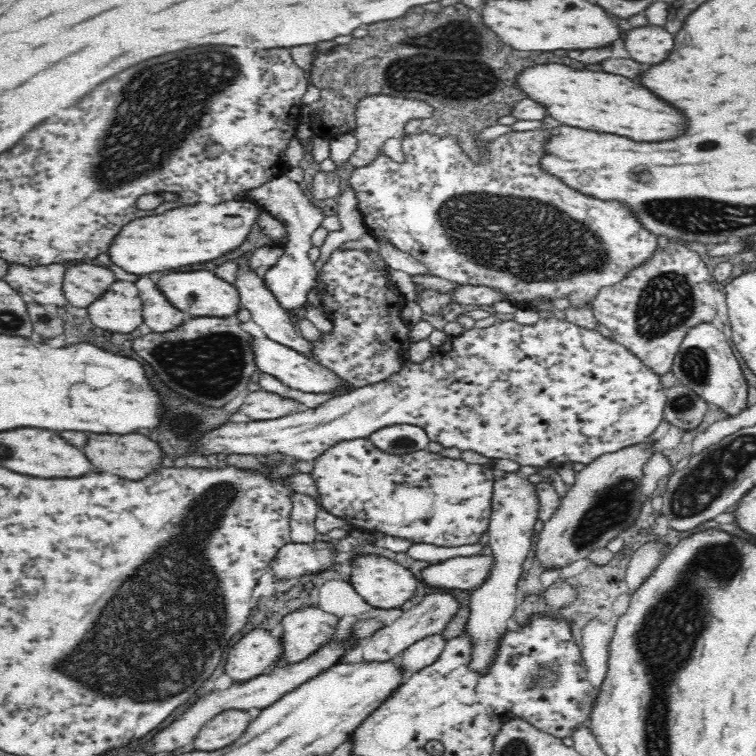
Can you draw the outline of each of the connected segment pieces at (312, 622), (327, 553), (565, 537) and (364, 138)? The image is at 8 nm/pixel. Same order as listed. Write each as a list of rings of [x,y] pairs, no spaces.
[[[320,606],[302,608],[284,616],[280,624],[282,654],[272,668],[286,668],[290,664],[298,664],[314,656],[320,650],[320,646],[326,646],[334,640],[338,622],[340,618],[324,612]]]
[[[312,542],[312,544],[286,544],[276,560],[270,564],[278,582],[292,580],[298,576],[326,572],[334,566],[336,552],[330,542]]]
[[[642,442],[642,444],[634,444],[628,448],[622,448],[618,452],[612,454],[604,454],[600,458],[596,458],[592,464],[588,464],[584,470],[578,470],[576,474],[576,482],[574,486],[570,486],[570,490],[566,492],[566,496],[562,498],[560,506],[556,508],[556,512],[550,516],[550,520],[544,524],[540,538],[536,540],[536,558],[544,564],[546,570],[550,568],[566,568],[572,566],[574,562],[586,560],[590,552],[606,548],[606,544],[624,534],[630,526],[634,526],[634,522],[638,520],[644,502],[644,466],[648,464],[648,460],[656,454],[654,444],[650,442]]]
[[[378,94],[372,98],[364,98],[358,108],[356,108],[356,128],[354,128],[354,136],[360,140],[358,150],[350,156],[348,164],[352,164],[354,168],[364,168],[372,162],[378,160],[378,156],[384,150],[384,142],[390,138],[398,138],[402,140],[404,136],[404,126],[408,124],[408,120],[414,118],[430,118],[434,112],[434,108],[424,102],[424,100],[414,100],[414,98],[390,98],[386,94]]]

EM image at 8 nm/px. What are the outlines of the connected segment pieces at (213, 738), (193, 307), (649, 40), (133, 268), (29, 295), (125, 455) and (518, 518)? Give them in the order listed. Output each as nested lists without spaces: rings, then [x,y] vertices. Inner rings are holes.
[[[226,710],[204,724],[204,728],[194,738],[194,746],[196,750],[204,750],[204,752],[226,748],[234,740],[242,738],[252,722],[254,720],[246,710]]]
[[[198,270],[198,272],[172,272],[160,278],[160,290],[168,294],[168,300],[182,312],[192,314],[194,318],[214,316],[214,318],[232,318],[240,308],[240,292],[234,284],[214,276],[212,272]]]
[[[644,26],[630,30],[624,40],[626,50],[636,62],[660,64],[674,50],[674,36],[660,26]]]
[[[252,200],[224,202],[224,206],[182,206],[168,210],[160,216],[146,216],[128,222],[120,234],[110,242],[110,260],[130,274],[152,274],[162,270],[174,270],[190,264],[210,262],[226,252],[240,248],[262,208]]]
[[[52,264],[44,268],[28,270],[24,266],[12,266],[4,280],[22,294],[26,304],[36,302],[42,306],[68,306],[70,300],[64,294],[64,278],[68,268]]]
[[[86,434],[86,436],[88,436],[88,444],[84,448],[84,454],[88,454],[92,464],[102,472],[110,472],[128,480],[142,480],[144,476],[160,468],[162,462],[160,446],[142,434],[126,434],[126,436]]]
[[[520,472],[514,474],[502,474],[494,482],[494,496],[492,496],[492,516],[490,516],[490,554],[494,556],[496,564],[490,572],[490,578],[472,590],[470,596],[470,622],[466,628],[466,636],[472,636],[476,642],[474,648],[474,662],[472,668],[476,670],[486,670],[488,662],[492,660],[496,640],[500,634],[506,632],[506,622],[514,616],[516,606],[520,602],[516,582],[522,574],[522,566],[528,558],[528,552],[532,550],[532,534],[534,534],[534,524],[538,522],[538,496],[536,496],[536,486],[528,482],[526,476]]]

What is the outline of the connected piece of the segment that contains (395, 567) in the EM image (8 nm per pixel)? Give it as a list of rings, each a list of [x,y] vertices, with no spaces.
[[[356,556],[354,564],[350,564],[350,570],[346,574],[350,576],[348,582],[356,588],[356,592],[374,608],[402,608],[414,598],[418,588],[418,582],[410,570],[384,556]]]

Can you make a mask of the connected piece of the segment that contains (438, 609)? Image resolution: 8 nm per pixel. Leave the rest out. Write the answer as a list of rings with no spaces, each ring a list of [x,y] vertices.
[[[438,590],[436,594],[426,594],[418,606],[414,606],[408,612],[404,612],[394,624],[384,626],[378,632],[374,632],[372,636],[366,636],[366,638],[358,640],[358,644],[362,646],[364,662],[368,662],[368,660],[372,660],[372,662],[398,660],[406,648],[410,648],[412,644],[420,642],[422,638],[432,636],[432,634],[442,634],[442,630],[458,614],[460,606],[462,606],[460,598],[454,594],[454,590]]]

